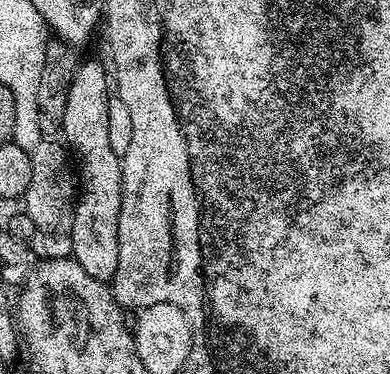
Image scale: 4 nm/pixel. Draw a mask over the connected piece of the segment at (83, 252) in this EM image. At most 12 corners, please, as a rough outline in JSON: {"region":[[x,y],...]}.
{"region":[[78,62],[59,120],[79,172],[71,258],[95,281],[119,269],[122,156],[111,83]]}

